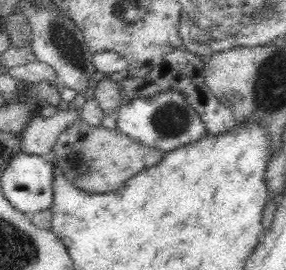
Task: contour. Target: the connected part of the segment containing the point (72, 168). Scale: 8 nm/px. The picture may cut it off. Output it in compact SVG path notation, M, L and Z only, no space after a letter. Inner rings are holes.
M81 120L72 123L60 133L52 152L52 158L63 171L65 178L70 180L74 187L88 193L117 191L130 177L156 165L165 155L164 150L134 141L116 128L110 130L103 126L93 127Z

